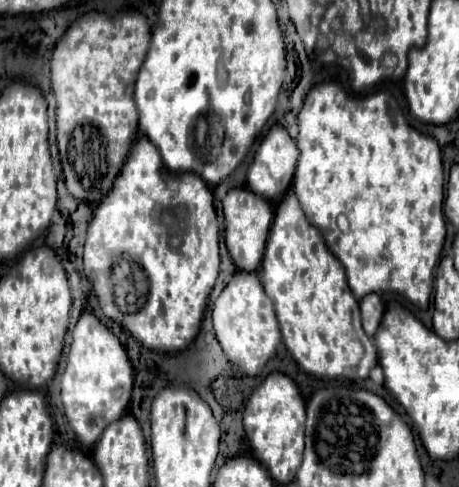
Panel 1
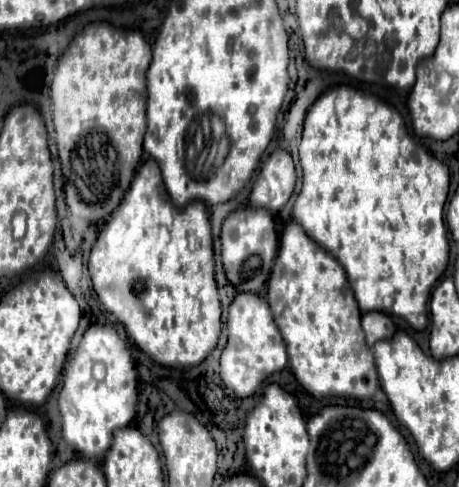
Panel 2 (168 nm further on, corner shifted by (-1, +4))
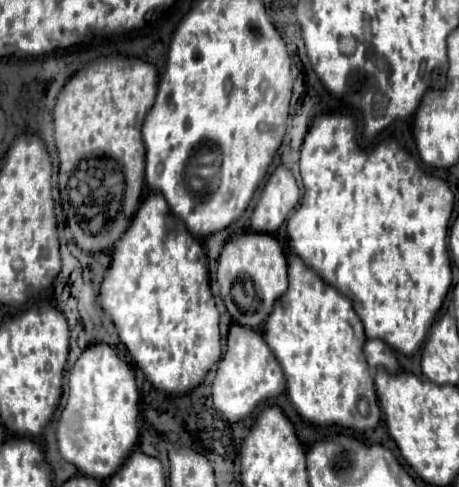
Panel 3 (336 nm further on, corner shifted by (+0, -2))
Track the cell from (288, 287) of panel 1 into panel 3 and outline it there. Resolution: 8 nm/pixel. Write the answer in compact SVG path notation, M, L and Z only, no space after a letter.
M299 255L289 257L289 289L275 301L275 307L265 323L265 341L281 363L287 379L289 399L305 421L315 425L343 425L355 431L367 431L377 425L381 409L371 367L363 355L363 323L359 323L351 301L323 281L311 267L307 267Z

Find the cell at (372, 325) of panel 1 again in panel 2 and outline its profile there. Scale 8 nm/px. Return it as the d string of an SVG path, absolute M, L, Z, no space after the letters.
M364 313L362 315L362 329L366 333L366 343L370 347L374 347L376 341L392 339L392 335L396 333L394 321L384 313Z

